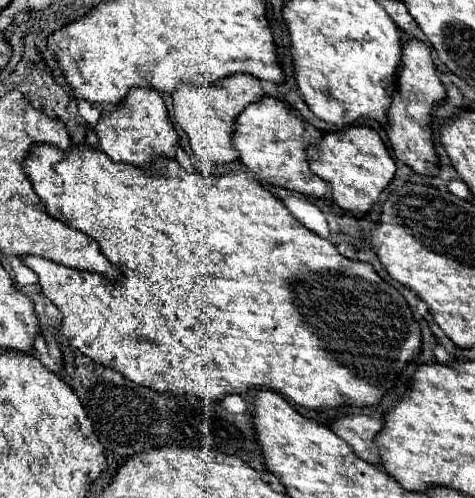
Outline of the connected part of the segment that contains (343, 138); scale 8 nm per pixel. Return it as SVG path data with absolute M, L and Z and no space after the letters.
M350 126L344 132L324 132L320 142L306 150L310 170L332 186L334 202L354 216L364 216L396 172L394 158L370 126Z

